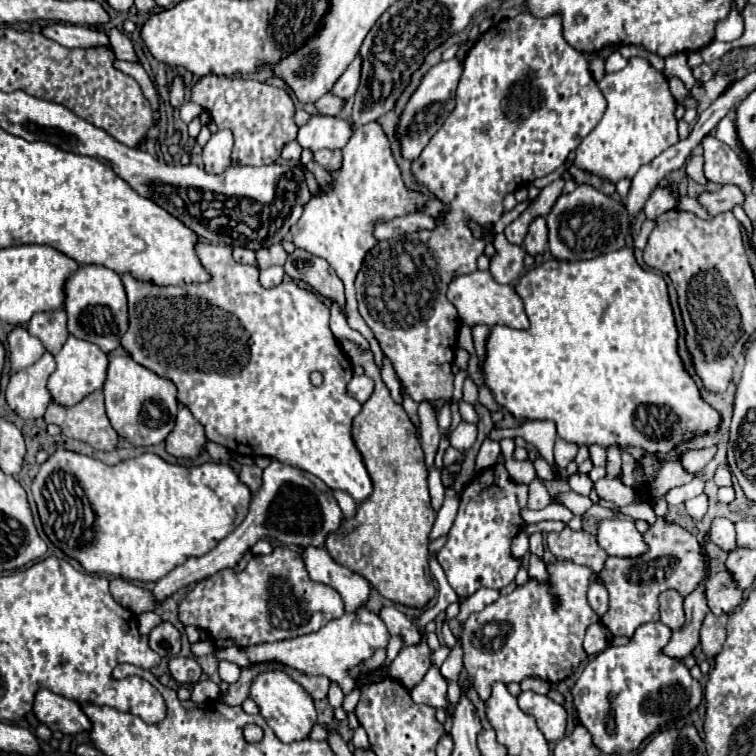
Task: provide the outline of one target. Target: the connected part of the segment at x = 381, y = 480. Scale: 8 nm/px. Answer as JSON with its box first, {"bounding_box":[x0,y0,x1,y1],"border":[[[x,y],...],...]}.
{"bounding_box":[326,340,436,608],"border":[[[342,340],[340,344],[352,364],[362,364],[366,374],[376,382],[374,394],[364,402],[362,412],[352,424],[352,436],[364,456],[364,464],[374,482],[374,492],[358,506],[352,520],[342,520],[340,532],[328,536],[326,550],[334,562],[370,580],[370,584],[388,600],[410,608],[426,608],[436,594],[428,580],[428,536],[436,520],[436,510],[430,504],[428,470],[418,428],[408,418],[406,410],[392,400],[388,386],[380,378],[374,354],[362,352],[348,340]]]}

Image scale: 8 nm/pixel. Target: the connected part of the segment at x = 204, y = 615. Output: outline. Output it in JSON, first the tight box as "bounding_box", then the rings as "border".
{"bounding_box":[178,546,344,650],"border":[[[274,546],[266,556],[252,556],[244,572],[228,568],[198,582],[178,610],[180,622],[208,632],[218,650],[230,646],[248,648],[312,634],[342,614],[344,602],[340,594],[326,584],[310,580],[302,556],[286,546]]]}

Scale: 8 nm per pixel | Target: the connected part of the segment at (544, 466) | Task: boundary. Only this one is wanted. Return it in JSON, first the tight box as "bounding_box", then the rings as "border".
{"bounding_box":[533,457,554,481],"border":[[[542,457],[535,460],[533,465],[536,470],[536,475],[540,479],[545,481],[554,480],[554,474],[551,466]]]}

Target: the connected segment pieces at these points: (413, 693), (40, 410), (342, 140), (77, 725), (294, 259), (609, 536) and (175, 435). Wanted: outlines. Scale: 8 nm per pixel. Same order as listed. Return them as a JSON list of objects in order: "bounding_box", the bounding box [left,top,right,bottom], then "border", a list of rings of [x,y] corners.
[{"bounding_box":[410,646,454,715],"border":[[[442,646],[440,650],[431,654],[430,668],[422,681],[410,690],[410,696],[416,704],[430,705],[436,709],[447,709],[453,715],[454,707],[447,699],[448,685],[445,679],[439,675],[439,668],[449,653],[450,650],[446,646]]]},{"bounding_box":[6,352,54,416],"border":[[[44,352],[36,364],[12,374],[6,388],[6,402],[18,416],[42,416],[46,412],[50,404],[46,382],[54,368],[54,356]]]},{"bounding_box":[296,116,352,152],"border":[[[312,116],[308,124],[298,130],[296,142],[312,152],[322,148],[344,148],[352,136],[350,122],[338,116]]]},{"bounding_box":[34,688,92,734],"border":[[[46,688],[36,694],[34,714],[50,730],[58,730],[62,734],[78,734],[92,728],[90,718],[84,714],[82,706],[76,700],[68,700]]]},{"bounding_box":[284,248,344,306],"border":[[[296,248],[288,256],[284,264],[284,272],[292,276],[294,280],[304,280],[318,294],[330,300],[338,300],[344,306],[344,284],[326,260],[312,256],[306,250]]]},{"bounding_box":[596,520,648,558],"border":[[[602,520],[596,536],[600,548],[604,548],[608,556],[636,558],[648,550],[648,544],[632,520]]]},{"bounding_box":[166,406,204,458],"border":[[[182,406],[176,418],[176,426],[166,438],[166,450],[176,458],[196,458],[204,448],[204,440],[204,428],[200,428],[200,422],[192,418],[188,408]]]}]

